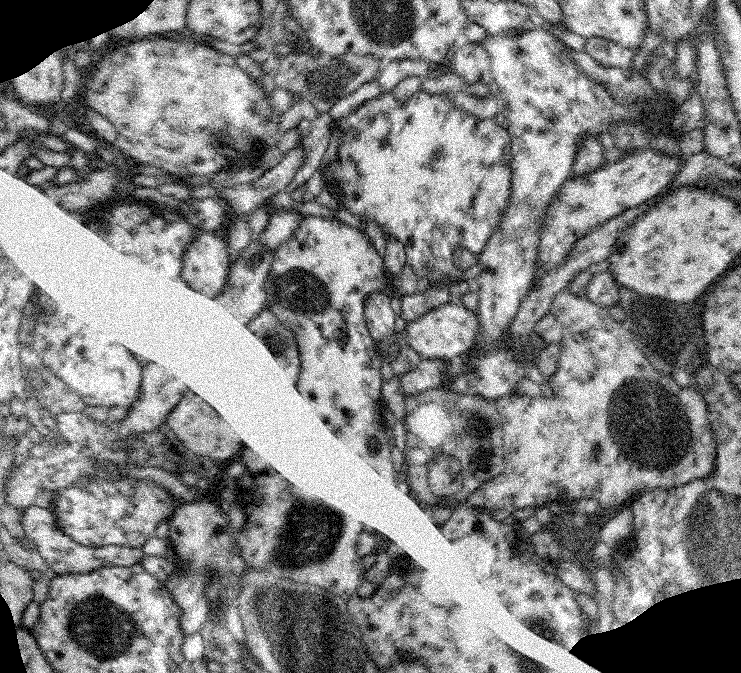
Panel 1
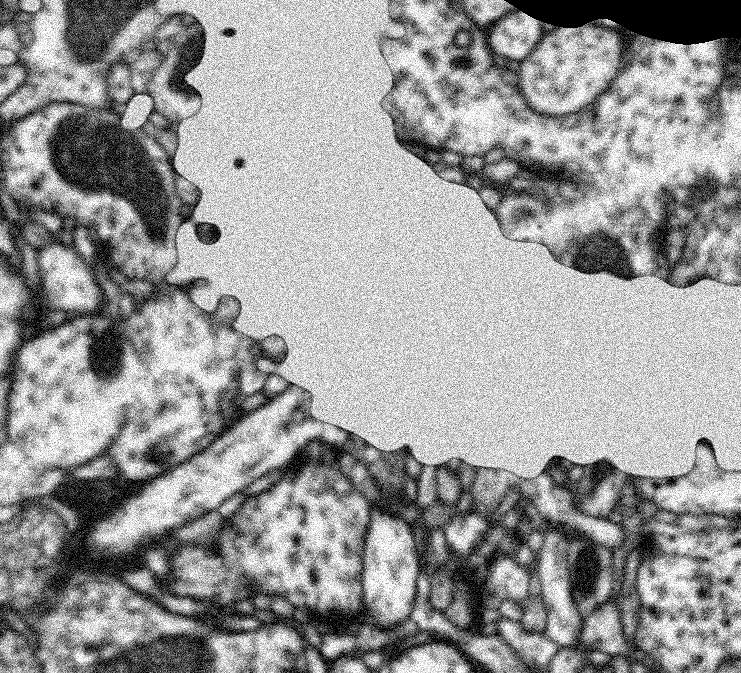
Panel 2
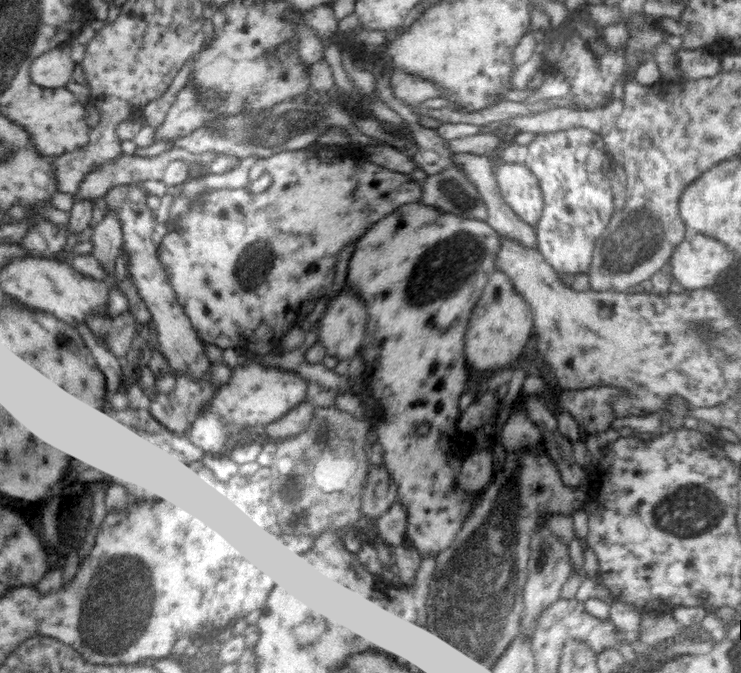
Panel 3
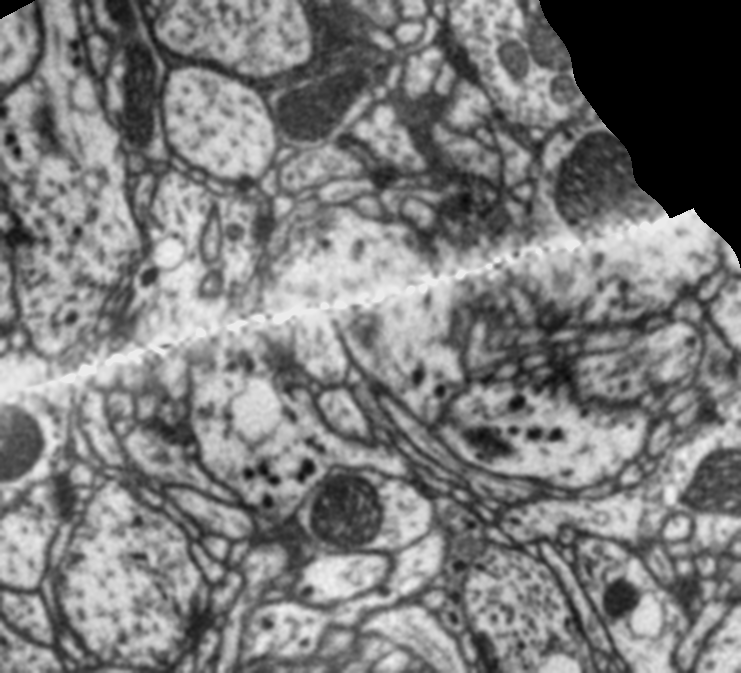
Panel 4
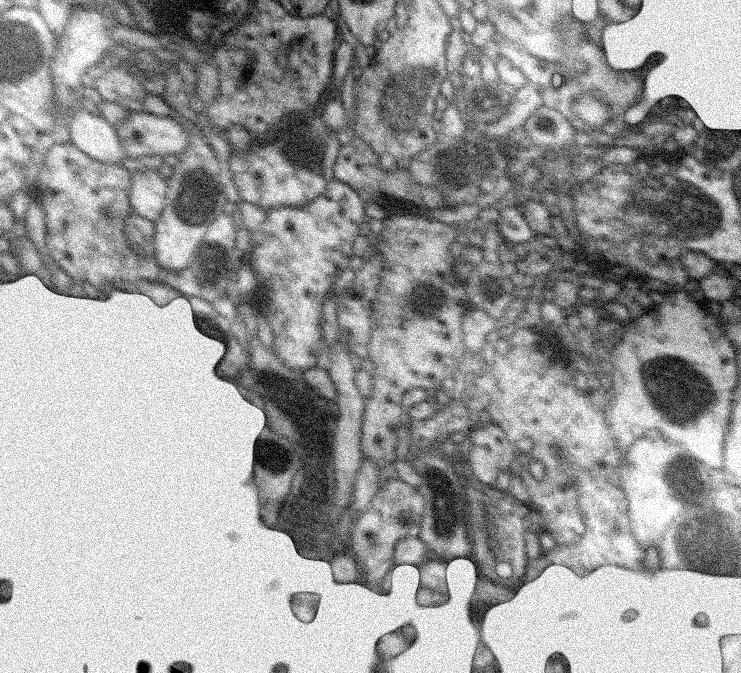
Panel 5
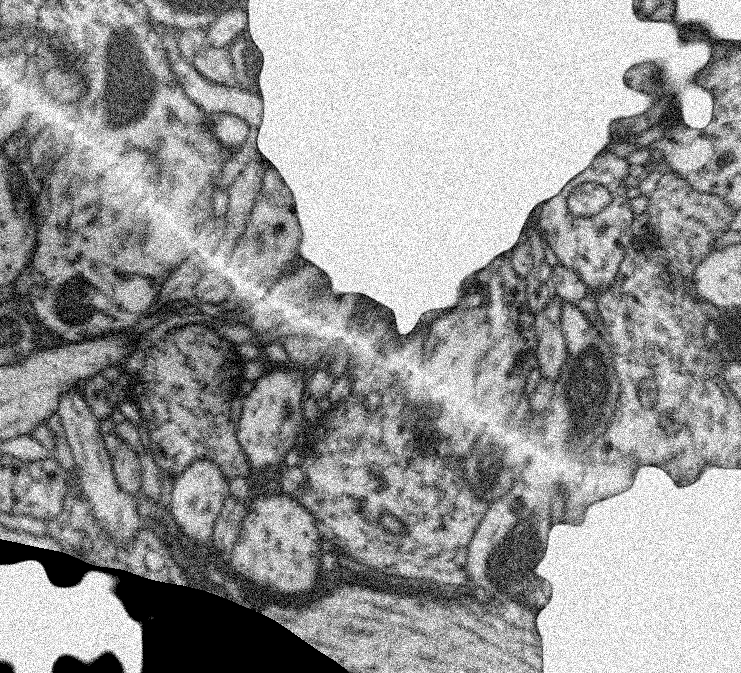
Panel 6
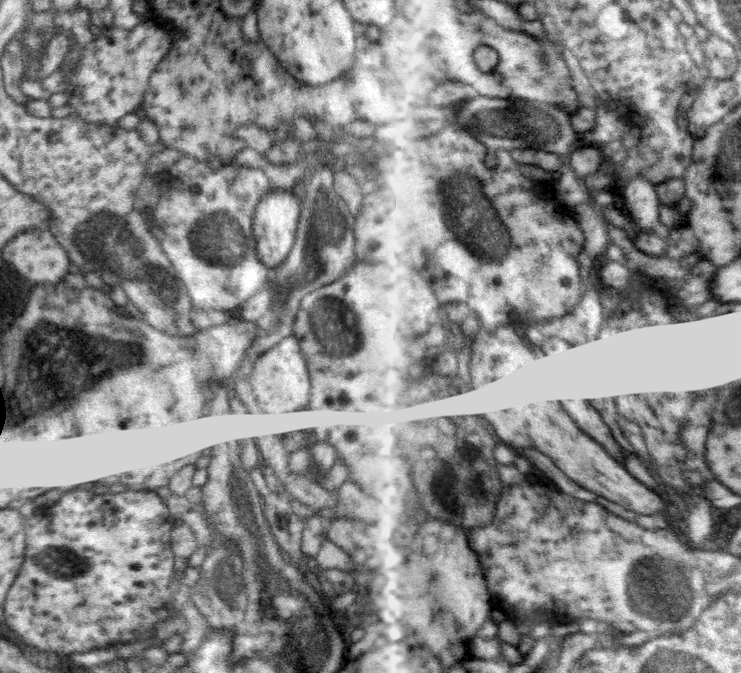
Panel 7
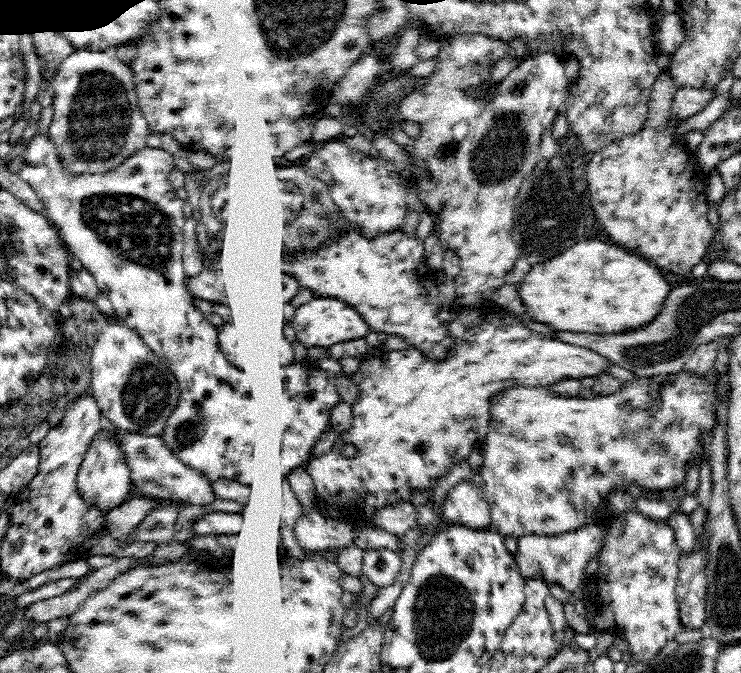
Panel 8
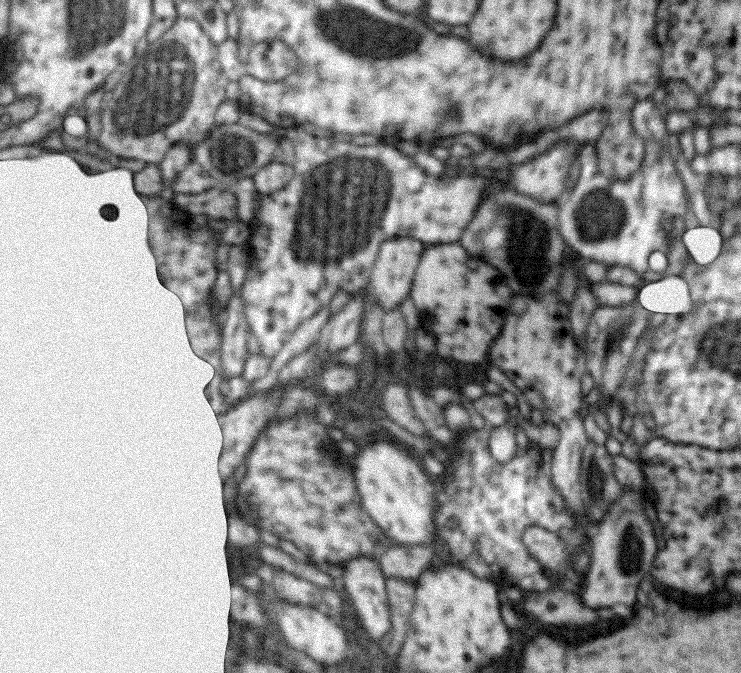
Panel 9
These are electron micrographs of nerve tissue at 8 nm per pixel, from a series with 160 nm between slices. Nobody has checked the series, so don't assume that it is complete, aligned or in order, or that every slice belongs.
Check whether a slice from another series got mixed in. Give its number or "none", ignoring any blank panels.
5

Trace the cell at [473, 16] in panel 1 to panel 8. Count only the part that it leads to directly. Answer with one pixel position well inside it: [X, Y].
[563, 561]

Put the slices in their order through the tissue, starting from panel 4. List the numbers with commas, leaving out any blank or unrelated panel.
4, 8, 1, 3, 7, 2, 9, 6

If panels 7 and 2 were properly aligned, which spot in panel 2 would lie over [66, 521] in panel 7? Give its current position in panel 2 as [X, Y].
[740, 545]

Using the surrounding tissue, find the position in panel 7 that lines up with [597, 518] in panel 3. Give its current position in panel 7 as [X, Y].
[165, 566]

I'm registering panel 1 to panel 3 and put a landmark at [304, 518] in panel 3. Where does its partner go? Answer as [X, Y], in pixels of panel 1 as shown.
[477, 462]

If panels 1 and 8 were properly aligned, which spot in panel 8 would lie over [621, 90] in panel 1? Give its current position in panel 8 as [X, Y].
[616, 458]

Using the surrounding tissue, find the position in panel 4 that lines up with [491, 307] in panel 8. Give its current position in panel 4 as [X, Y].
[242, 199]

